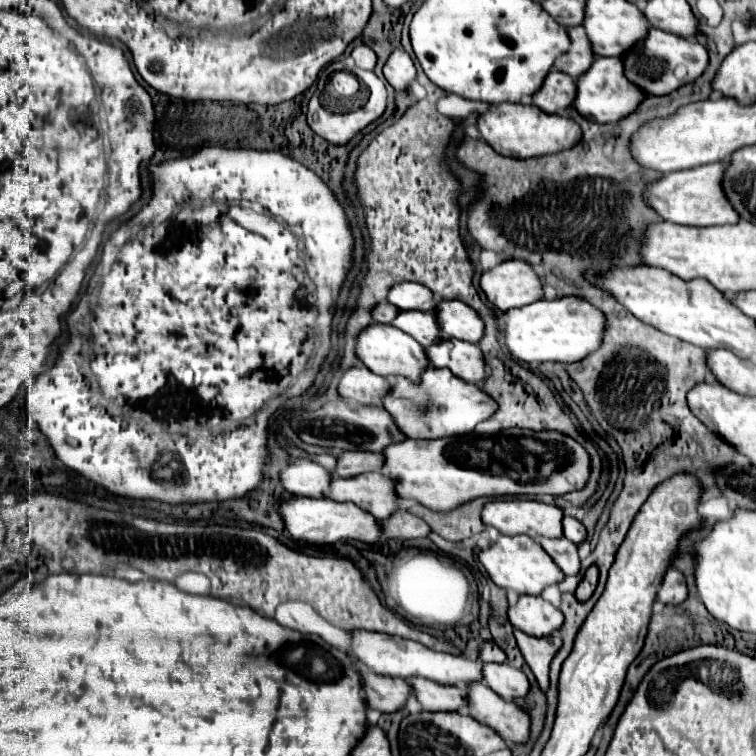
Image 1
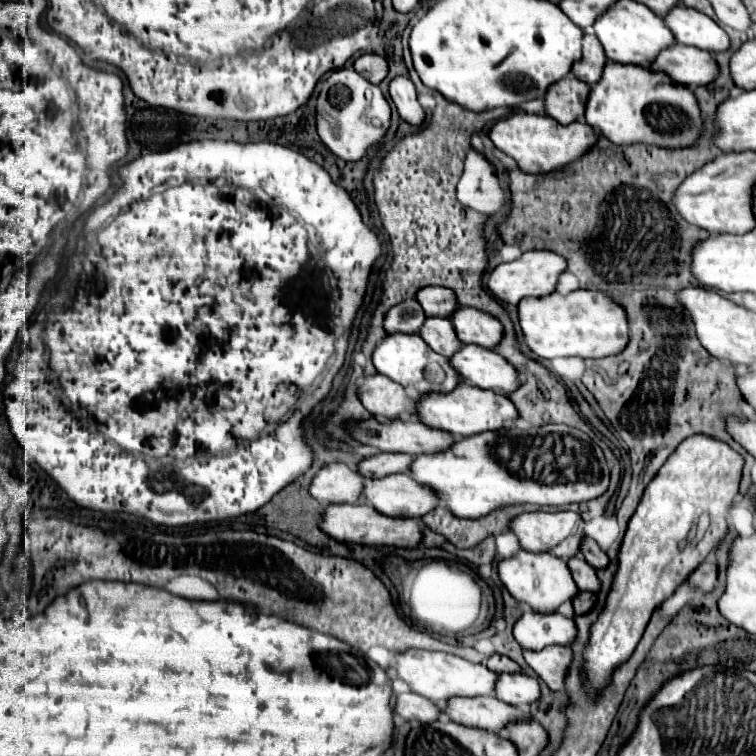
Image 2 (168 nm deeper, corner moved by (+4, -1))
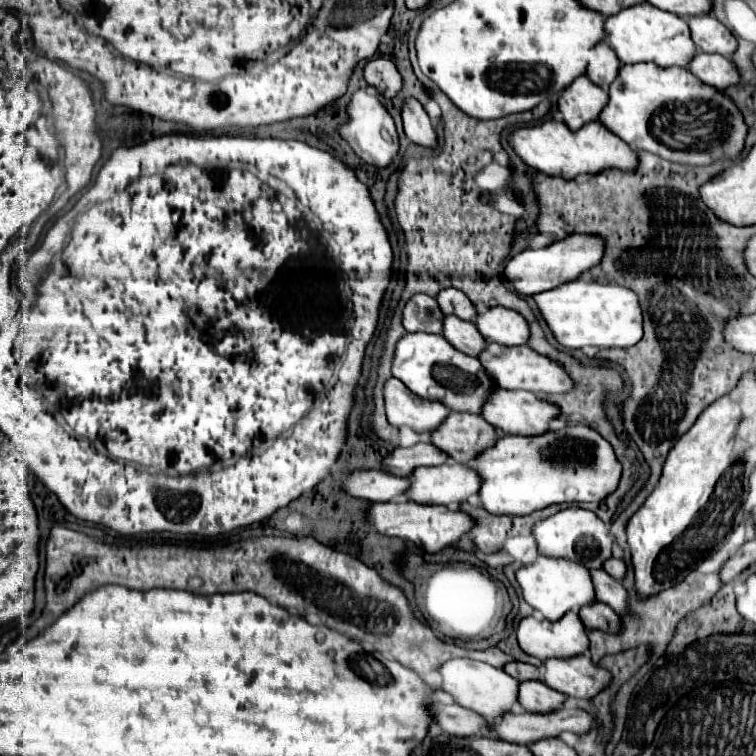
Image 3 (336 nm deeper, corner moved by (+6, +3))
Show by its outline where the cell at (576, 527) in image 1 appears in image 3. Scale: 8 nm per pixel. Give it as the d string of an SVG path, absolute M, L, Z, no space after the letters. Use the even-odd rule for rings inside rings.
M610 556L608 560L604 560L604 566L602 566L612 578L616 578L616 580L622 580L624 578L624 574L626 574L626 564L620 560L620 558L614 558L614 556Z

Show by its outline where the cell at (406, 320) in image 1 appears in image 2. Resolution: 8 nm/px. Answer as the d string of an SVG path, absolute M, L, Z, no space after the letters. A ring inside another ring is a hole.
M428 318L424 328L420 330L420 336L434 352L446 358L452 358L462 348L462 342L456 336L456 330L450 318Z

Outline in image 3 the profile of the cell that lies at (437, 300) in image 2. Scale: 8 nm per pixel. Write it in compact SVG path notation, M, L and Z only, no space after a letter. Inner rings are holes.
M444 288L440 290L440 296L436 296L436 302L444 314L454 314L462 320L474 320L476 318L476 308L468 300L468 296L456 288Z

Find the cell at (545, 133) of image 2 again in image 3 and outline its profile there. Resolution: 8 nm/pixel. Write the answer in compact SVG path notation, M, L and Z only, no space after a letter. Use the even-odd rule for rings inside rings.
M544 120L512 130L508 142L512 150L522 158L522 162L530 168L568 180L580 174L596 174L608 168L632 170L636 166L636 152L600 122L588 122L580 130L570 130L564 122Z

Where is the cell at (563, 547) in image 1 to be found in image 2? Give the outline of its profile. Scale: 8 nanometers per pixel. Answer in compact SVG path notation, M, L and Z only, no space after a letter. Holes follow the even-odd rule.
M580 556L572 558L572 560L568 560L568 566L570 566L572 576L574 576L574 580L582 592L586 590L586 592L596 594L600 590L600 586L602 586L600 578L598 578L596 570L584 558L580 558Z

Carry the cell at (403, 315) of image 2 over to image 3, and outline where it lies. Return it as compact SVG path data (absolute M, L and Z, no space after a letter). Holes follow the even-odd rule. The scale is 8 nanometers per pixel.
M414 294L402 310L402 326L406 332L442 332L444 314L436 300L426 294Z

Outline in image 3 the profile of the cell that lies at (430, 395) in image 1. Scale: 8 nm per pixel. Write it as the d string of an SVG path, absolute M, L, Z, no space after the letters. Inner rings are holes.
M496 388L484 402L480 416L506 434L540 434L548 420L558 416L558 408L542 402L532 392Z

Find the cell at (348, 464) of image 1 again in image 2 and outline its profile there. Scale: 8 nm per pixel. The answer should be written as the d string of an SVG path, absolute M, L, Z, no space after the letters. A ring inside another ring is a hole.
M380 452L372 458L366 458L358 464L358 470L366 478L382 478L394 472L406 472L410 470L414 456L402 454L402 452Z

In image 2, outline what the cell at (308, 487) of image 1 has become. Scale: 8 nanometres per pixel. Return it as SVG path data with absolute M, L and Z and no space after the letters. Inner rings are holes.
M328 464L316 472L310 494L322 504L356 504L362 498L366 478L346 464Z

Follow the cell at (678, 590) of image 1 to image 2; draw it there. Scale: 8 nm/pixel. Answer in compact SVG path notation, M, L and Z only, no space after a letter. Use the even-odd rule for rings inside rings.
M714 560L702 562L702 564L696 568L696 572L692 572L692 576L690 576L688 580L694 582L698 588L706 590L706 592L714 590L716 580L718 580L718 564L716 564Z

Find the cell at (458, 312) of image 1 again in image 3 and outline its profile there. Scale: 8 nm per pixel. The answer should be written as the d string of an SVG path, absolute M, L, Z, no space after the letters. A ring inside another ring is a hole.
M494 306L488 312L478 314L474 324L488 344L498 342L504 346L518 346L528 340L526 320L520 318L518 312L502 306Z

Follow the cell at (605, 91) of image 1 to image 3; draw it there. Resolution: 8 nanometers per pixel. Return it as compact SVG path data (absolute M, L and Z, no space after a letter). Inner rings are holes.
M654 62L620 66L618 78L612 82L608 90L608 104L600 114L600 122L618 138L622 138L630 148L648 150L670 162L688 166L706 166L722 156L736 158L744 146L744 138L748 132L742 114L738 112L738 108L732 104L730 98L722 96L716 88L710 88L704 82L700 82L686 68L680 66L662 68L654 66Z

